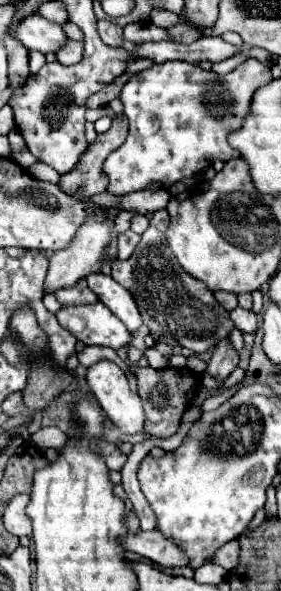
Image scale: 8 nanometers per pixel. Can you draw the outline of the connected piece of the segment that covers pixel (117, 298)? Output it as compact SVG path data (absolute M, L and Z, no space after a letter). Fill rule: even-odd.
M95 272L87 276L89 288L97 294L97 298L131 330L139 330L143 326L143 318L137 310L137 304L119 282L115 282L111 276L105 276L101 272Z

